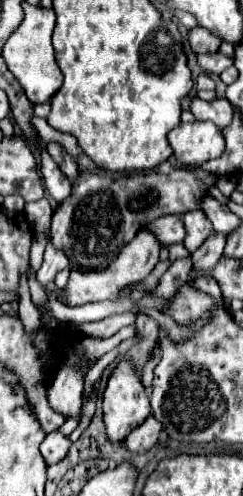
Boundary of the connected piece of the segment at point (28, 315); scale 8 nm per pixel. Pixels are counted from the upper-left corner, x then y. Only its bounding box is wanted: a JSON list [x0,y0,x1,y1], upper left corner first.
[18,274,40,329]

